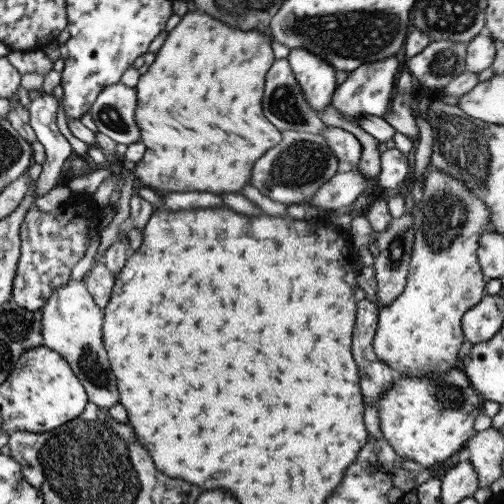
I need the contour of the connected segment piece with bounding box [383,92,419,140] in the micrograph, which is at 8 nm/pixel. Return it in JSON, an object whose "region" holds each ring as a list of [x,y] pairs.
{"region":[[[416,92],[404,94],[398,93],[393,95],[392,112],[387,111],[383,116],[396,131],[406,134],[412,140],[419,134],[413,114],[414,97]]]}

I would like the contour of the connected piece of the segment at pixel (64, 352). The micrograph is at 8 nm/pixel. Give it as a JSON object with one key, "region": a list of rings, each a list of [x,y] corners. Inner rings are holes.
{"region":[[[72,280],[64,287],[52,292],[42,308],[40,323],[43,346],[58,352],[68,361],[74,374],[87,392],[87,400],[100,409],[109,410],[118,404],[120,396],[116,390],[116,376],[110,370],[103,342],[103,311],[94,303],[86,289],[85,280]]]}

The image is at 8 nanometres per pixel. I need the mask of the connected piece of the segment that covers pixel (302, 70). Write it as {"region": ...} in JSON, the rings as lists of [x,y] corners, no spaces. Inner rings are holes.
{"region":[[[305,48],[291,49],[287,59],[305,94],[305,101],[321,116],[337,88],[335,69]]]}

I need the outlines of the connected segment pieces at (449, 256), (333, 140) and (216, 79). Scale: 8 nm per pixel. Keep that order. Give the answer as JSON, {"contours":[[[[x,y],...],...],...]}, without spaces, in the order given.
{"contours":[[[[429,165],[421,202],[413,206],[415,243],[405,290],[384,308],[378,307],[373,353],[401,376],[448,372],[460,365],[458,350],[465,342],[462,315],[486,295],[477,248],[482,231],[492,227],[490,211],[457,178]]],[[[327,125],[321,135],[340,162],[359,163],[363,148],[361,142],[353,134],[343,128]]],[[[188,12],[180,24],[167,34],[167,38],[159,51],[156,53],[153,64],[148,68],[146,74],[140,75],[139,81],[135,86],[137,92],[137,105],[135,110],[135,121],[141,132],[141,141],[145,144],[144,156],[138,163],[133,164],[132,170],[135,174],[135,182],[141,186],[150,187],[159,190],[172,190],[172,192],[236,192],[244,184],[250,182],[250,170],[252,164],[270,148],[274,148],[280,142],[280,132],[272,122],[266,120],[264,110],[262,110],[262,92],[264,92],[264,78],[270,66],[274,64],[275,59],[272,56],[272,40],[262,34],[262,32],[244,32],[230,28],[228,24],[222,24],[220,20],[210,18],[208,14],[202,12]]]]}

